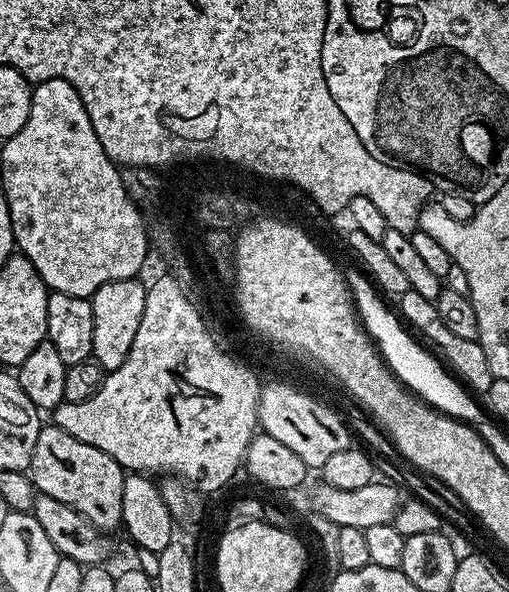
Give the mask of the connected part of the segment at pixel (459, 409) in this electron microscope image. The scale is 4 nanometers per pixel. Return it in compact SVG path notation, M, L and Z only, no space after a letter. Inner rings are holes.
M359 269L358 271L347 271L345 276L350 295L357 309L358 319L370 338L377 344L378 351L381 352L383 360L392 370L393 375L414 395L424 400L430 407L436 408L440 413L480 427L479 425L483 424L488 417L486 410L471 399L472 394L455 375L450 373L438 356L433 357L413 339L415 337L402 323L398 314L394 310L392 312L383 303L384 298L373 281Z

